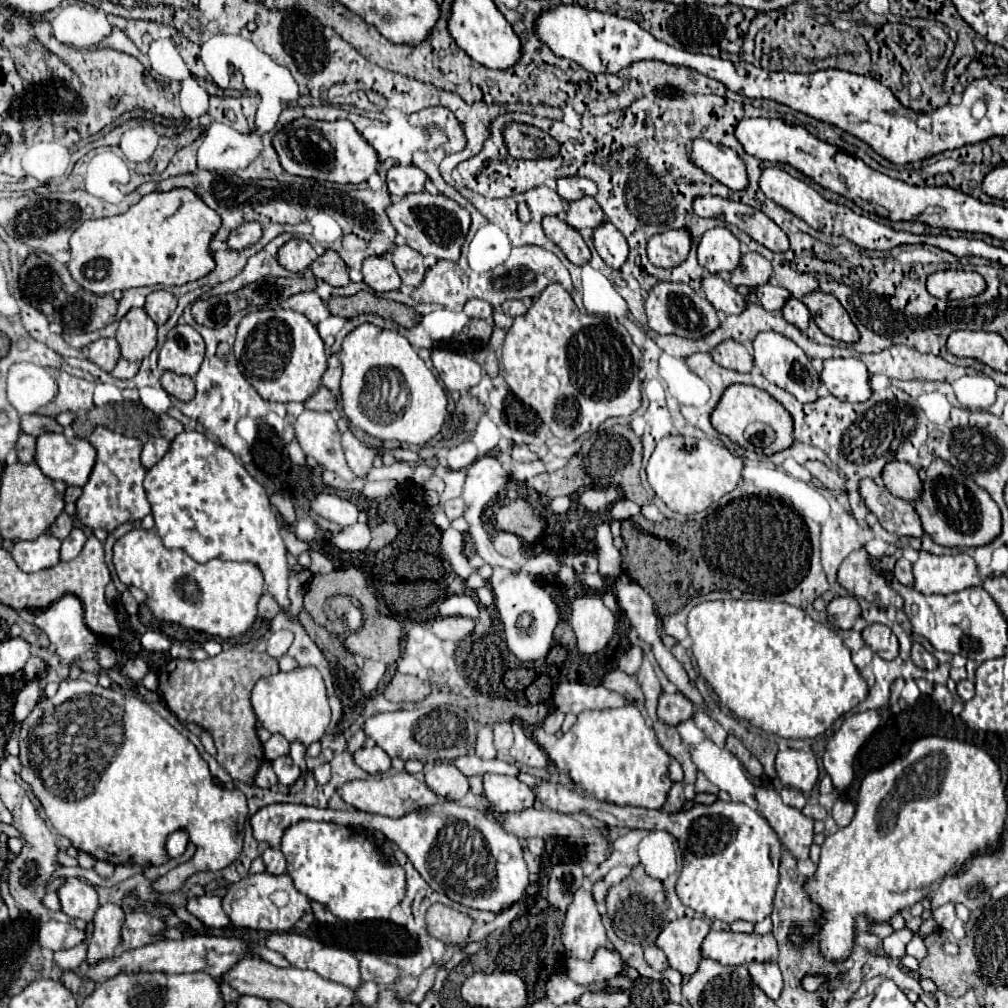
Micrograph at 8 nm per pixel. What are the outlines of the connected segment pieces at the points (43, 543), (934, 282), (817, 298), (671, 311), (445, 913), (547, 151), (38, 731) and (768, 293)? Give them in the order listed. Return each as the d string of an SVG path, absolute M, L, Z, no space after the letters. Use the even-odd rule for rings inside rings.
M50 533L40 535L34 541L16 541L12 547L12 557L18 567L26 573L48 569L60 561L60 539Z
M938 271L928 277L928 293L938 299L966 299L976 297L986 289L986 281L978 273L966 271Z
M816 291L802 297L802 303L808 307L812 319L828 337L844 343L856 343L860 339L860 333L852 323L848 311L834 295Z
M658 283L650 291L646 299L646 317L650 323L650 329L656 331L658 335L678 335L678 337L706 337L712 333L712 329L718 329L720 319L712 303L690 289L684 283Z
M436 903L426 911L426 927L434 939L440 939L442 943L450 945L460 943L468 937L472 919L442 903Z
M512 123L504 131L504 141L512 157L516 159L536 159L536 157L556 157L558 143L538 127Z
M84 679L62 681L58 693L50 699L38 701L34 711L22 723L20 777L32 787L32 793L40 799L46 817L62 837L68 837L78 851L90 853L92 857L112 865L162 865L168 861L164 849L168 835L174 831L186 831L190 841L196 845L194 857L162 875L162 879L152 881L154 891L172 893L178 891L190 875L198 871L220 871L238 859L248 817L246 797L242 791L218 787L208 763L200 757L194 743L166 723L166 719L162 719L146 701L128 695L122 701L122 709L124 739L120 739L120 693L102 691L102 687L98 687L96 701L96 687L92 683Z
M766 283L756 289L756 297L764 305L766 311L780 311L786 305L786 301L790 299L790 293L788 293L788 289L780 287L780 285Z

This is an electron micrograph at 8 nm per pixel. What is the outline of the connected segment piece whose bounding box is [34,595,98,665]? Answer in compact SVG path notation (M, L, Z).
M60 597L48 609L36 613L34 625L48 635L62 665L74 665L78 657L96 649L98 639L84 625L84 609L78 597Z

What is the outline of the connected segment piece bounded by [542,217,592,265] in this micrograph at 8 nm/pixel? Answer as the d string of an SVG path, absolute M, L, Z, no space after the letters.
M544 217L542 221L546 235L564 251L564 255L574 263L574 265L586 265L592 257L588 245L584 243L582 235L572 229L566 221L558 217Z

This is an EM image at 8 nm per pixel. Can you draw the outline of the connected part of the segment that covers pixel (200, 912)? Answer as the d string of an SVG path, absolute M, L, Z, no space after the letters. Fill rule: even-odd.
M202 895L202 897L190 899L186 909L192 915L196 915L206 927L220 929L220 927L228 927L230 925L228 915L222 909L222 899L216 897L216 895Z

